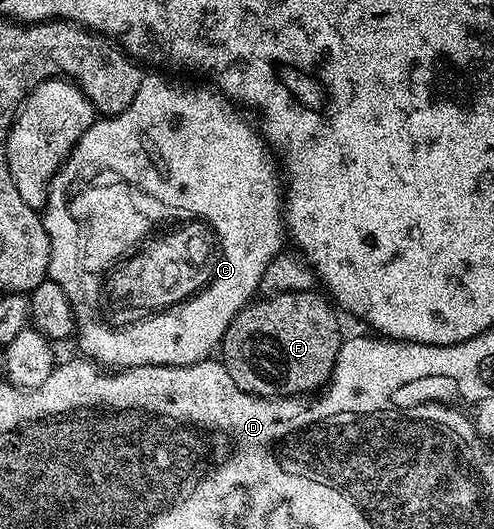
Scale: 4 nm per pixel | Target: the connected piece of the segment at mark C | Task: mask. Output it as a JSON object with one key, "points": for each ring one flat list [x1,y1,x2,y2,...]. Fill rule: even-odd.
{"points":[[147,74,147,75,146,75,146,76,145,76,145,78,143,78,143,80,142,80,142,84,141,84,141,85,140,85,140,89,139,89,139,90,138,90,138,92,137,92,137,93,136,93,136,101,132,101,132,105,128,105,128,109,124,109,124,113,120,113,120,114,119,114,119,115,111,115,111,116,109,116,109,117,98,117,98,118,95,118,95,121,94,121,94,124,93,124,93,125,91,125,91,127,90,127,90,128,88,128,88,129,87,129,87,131,86,131,86,132,84,132,84,133,83,133,83,135,82,135,82,136,81,136,81,137,80,137,80,139,79,139,79,141,78,141,78,144,76,144,76,145,75,145,75,147,74,147,74,150,73,150,73,151,72,151,72,152,71,152,71,154,70,154,70,155,69,155,69,156,67,156,67,158,66,158,66,162,65,162,65,163,63,163,63,164,62,164,62,166,61,166,61,167,60,167,60,168,59,168,59,170,58,170,58,171,57,171,57,172,56,172,56,173,55,173,55,175,54,175,54,177,53,177,53,179,52,179,52,180,51,180,51,182,50,182,50,187,49,187,49,191,48,191,48,192,47,192,47,194,46,194,46,204,45,204,45,208,44,208,44,214,43,214,43,215,42,215,42,223,43,223,43,224,44,224,44,225,45,225,45,226,46,226,46,232,47,232,47,233,48,233,48,237,49,237,49,238,50,238,50,271,51,271,51,272,52,272,52,278,54,278,54,280,55,280,55,281,57,281,57,282,58,282,58,284,59,284,59,285,60,285,60,289,64,289,64,293,65,293,65,294,66,294,66,296,67,296,67,297,68,297,68,301,69,301,69,302,70,302,70,305,71,305,71,307,73,307,73,308,74,308,74,318,75,318,75,322,76,322,76,331,77,331,77,334,78,334,78,335,79,335,79,336,80,336,80,335,81,335,81,334,82,334,82,335,83,335,83,339,82,339,82,351,81,351,81,354,82,354,82,355,83,355,83,356,85,356,85,358,87,358,87,359,89,359,89,360,91,360,91,361,93,361,93,362,95,362,95,363,97,363,97,364,99,364,99,365,101,365,101,366,102,366,102,367,103,367,103,368,106,368,106,369,121,369,121,368,123,368,123,367,151,367,151,366,152,366,152,365,164,365,164,366,165,366,165,367,190,367,190,366,192,366,192,365,193,365,193,364,194,364,194,363,199,363,199,362,200,362,200,361,201,361,201,360,202,360,202,359,208,359,208,358,211,358,211,356,213,356,213,355,214,355,214,354,215,354,215,351,216,351,216,348,217,348,217,347,218,347,218,346,219,346,219,344,221,344,221,341,222,341,222,338,223,338,223,337,224,337,224,333,225,333,225,332,226,332,226,330,227,330,227,329,228,329,228,325,232,325,232,321,233,321,233,320,234,320,234,318,236,318,236,316,237,316,237,315,238,315,238,314,240,314,240,312,242,312,242,310,244,310,244,309,245,309,245,307,246,307,246,304,247,304,247,303,249,303,249,302,251,302,251,300,253,300,253,299,254,299,254,298,255,298,255,296,257,296,257,295,258,295,258,286,259,286,259,285,260,285,260,277,264,277,264,269,268,269,268,265,269,265,269,264,270,264,270,262,272,262,272,260,274,260,274,259,275,259,275,258,276,258,276,256,277,256,277,255,279,255,279,254,280,254,280,252,281,252,281,251,282,251,282,250,283,250,283,247,282,247,282,239,283,239,283,243,284,243,284,191,283,191,283,188,282,188,282,187,281,187,281,186,280,186,280,167,279,167,279,164,278,164,278,163,277,163,277,162,276,162,276,155,275,155,275,152,274,152,274,151,273,151,273,150,271,150,271,148,270,148,270,147,269,147,269,146,268,146,268,144,267,144,267,142,266,142,266,140,265,140,265,138,264,138,264,136,263,136,263,134,262,134,262,132,261,132,261,130,259,130,259,128,258,128,258,127,257,127,257,126,255,126,255,124,254,124,254,127,253,127,253,125,252,125,252,124,250,124,250,123,249,123,249,121,248,121,248,120,246,120,246,119,245,119,245,117,244,117,244,116,242,116,242,115,241,115,241,113,242,113,242,114,243,114,243,112,242,112,242,111,241,111,241,110,239,110,239,108,238,108,238,107,237,107,237,106,235,106,235,104,234,104,234,103,233,103,233,102,231,102,231,100,229,100,229,99,227,99,227,98,226,98,226,96,225,96,225,95,223,95,223,94,222,94,222,92,221,92,221,91,219,91,219,90,217,90,217,89,215,89,215,88,214,88,214,87,213,87,213,86,210,86,210,85,207,85,207,87,181,87,181,85,180,85,180,84,178,84,178,83,169,83,169,81,168,81,168,80,166,80,166,79,161,79,161,77,160,77,160,76,158,76,158,75,150,75,150,74],[114,123,118,123,118,127,122,127,122,125,124,125,124,127,128,127,128,129,130,129,130,143,122,143,122,135,114,135,114,143,106,143,106,135,98,135,98,131,110,131,110,135,112,135,112,129,114,129],[145,243,146,243,146,268,144,268,144,269,143,269,143,271,142,271,142,263,141,263,141,261,140,261,140,260,138,260,138,259,126,259,126,260,124,260,124,261,123,261,123,263,122,263,122,264,120,264,120,265,119,265,119,267,116,267,116,265,114,265,114,263,113,263,113,261,112,261,112,260,110,260,110,255,114,255,114,254,116,254,116,253,117,253,117,251,130,251,130,250,132,250,132,249,133,249,133,247,142,247,142,246,144,246,144,245,145,245],[115,267,116,267,116,273,115,273,115,274,114,274,114,295,118,295,118,299,122,299,122,311,126,311,126,315,143,315,143,316,144,316,144,318,142,318,142,320,140,320,140,323,139,323,139,324,137,324,137,325,132,325,132,327,131,327,131,328,127,328,127,331,108,331,108,329,102,329,102,328,101,328,101,327,100,327,100,325,96,325,96,321,95,321,95,320,94,320,94,312,95,312,95,311,94,311,94,309,93,309,93,305,94,305,94,304,95,304,95,302,96,302,96,301,97,301,97,300,98,300,98,295,102,295,102,283,101,283,101,279,102,279,102,278,103,278,103,277,104,277,104,273,108,273,108,272,109,272,109,271,114,271,114,270,115,270]]}

